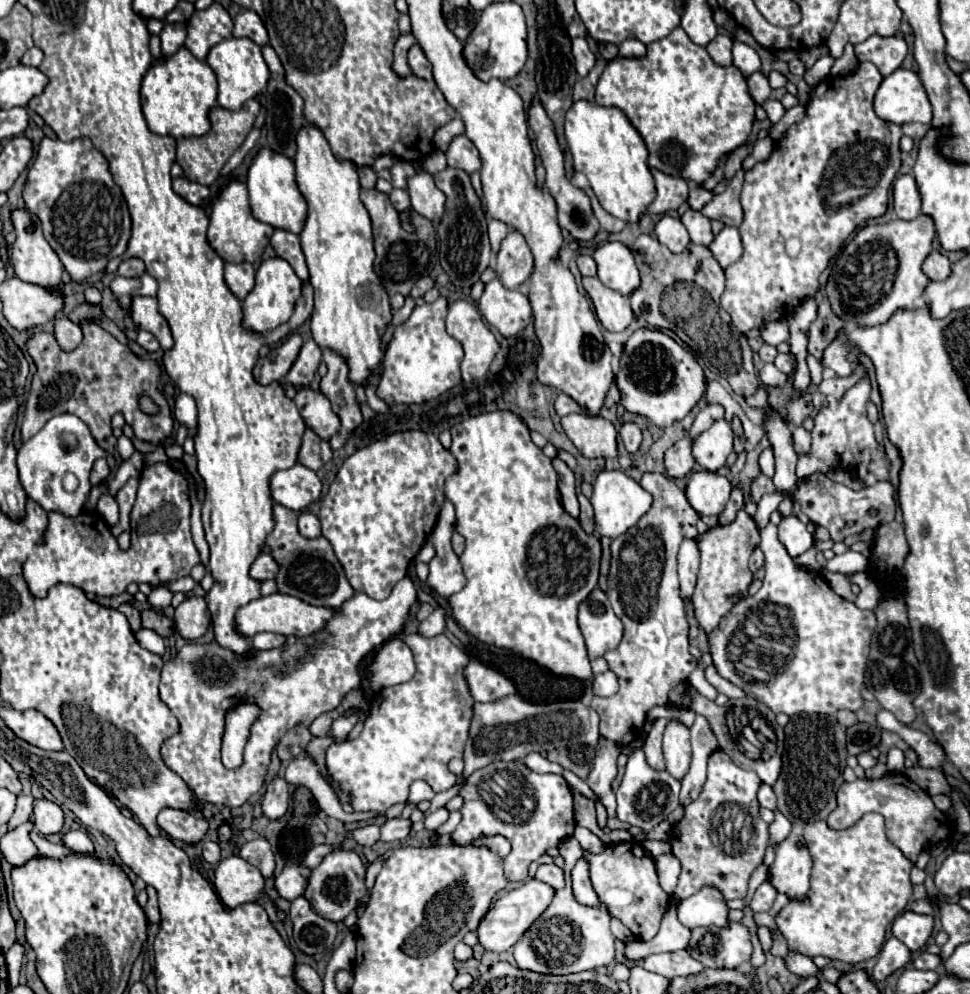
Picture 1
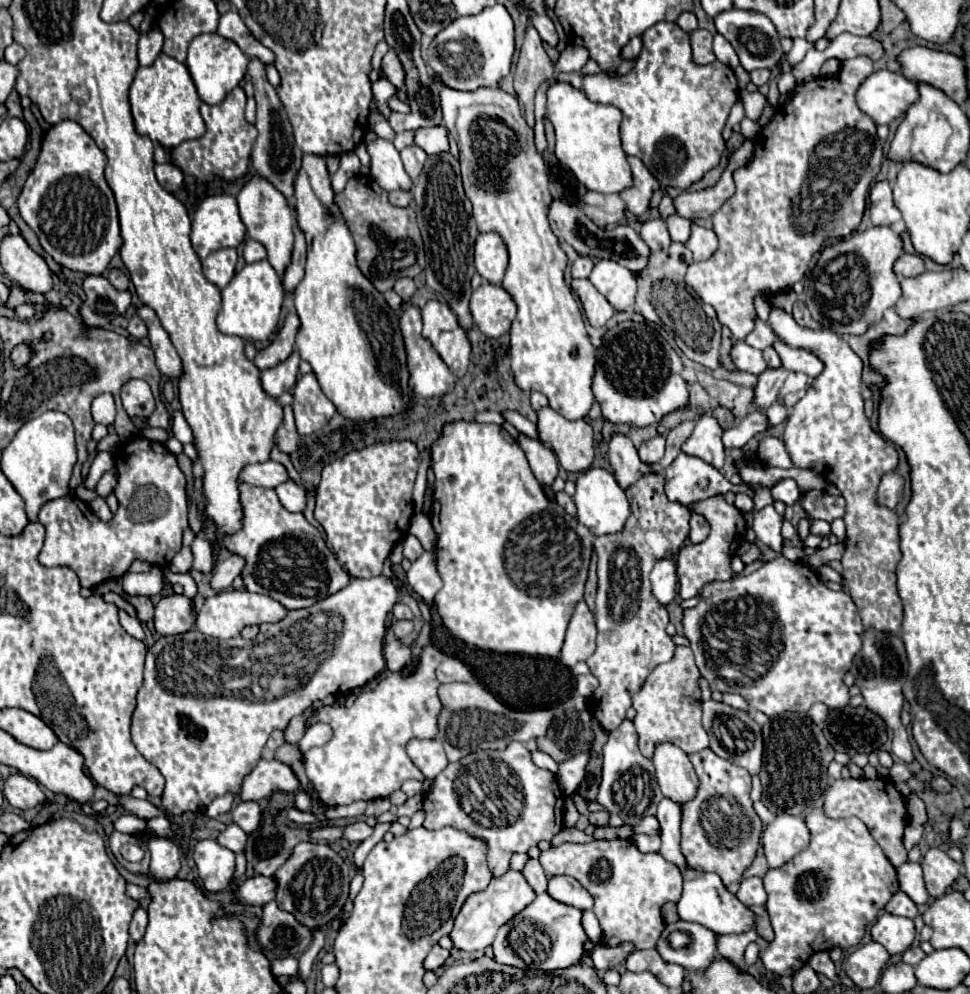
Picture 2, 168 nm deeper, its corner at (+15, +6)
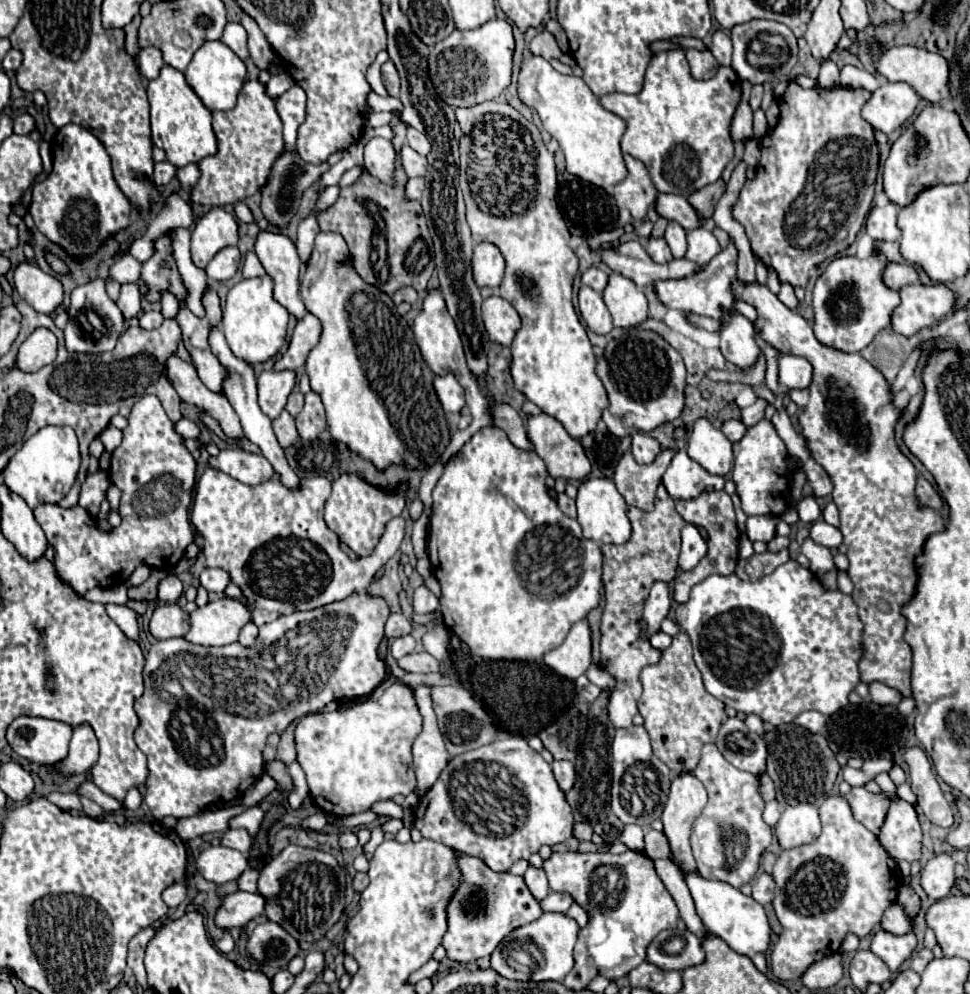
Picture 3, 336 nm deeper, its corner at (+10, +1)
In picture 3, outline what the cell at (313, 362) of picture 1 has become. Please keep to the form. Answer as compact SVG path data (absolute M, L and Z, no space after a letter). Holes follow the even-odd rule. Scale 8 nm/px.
M263 371L259 375L259 407L269 419L275 419L285 409L287 397L293 391L295 383L295 371Z

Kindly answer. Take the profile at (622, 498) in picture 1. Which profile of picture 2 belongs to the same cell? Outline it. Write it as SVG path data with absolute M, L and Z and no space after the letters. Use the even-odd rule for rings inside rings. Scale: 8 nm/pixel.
M588 468L586 472L582 472L576 478L574 502L578 508L578 514L576 514L578 522L584 524L594 536L620 532L624 528L628 516L630 516L630 504L626 500L624 490L616 484L612 472L608 472L604 468Z

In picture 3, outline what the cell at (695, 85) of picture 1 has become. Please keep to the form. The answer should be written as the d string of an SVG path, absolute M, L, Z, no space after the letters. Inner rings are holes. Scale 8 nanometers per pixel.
M669 49L651 59L639 93L609 93L599 101L607 111L625 119L627 131L623 133L621 149L645 163L657 191L689 197L693 191L715 183L733 159L729 127L739 97L739 77L731 67L719 67L715 77L697 81L689 73L685 51Z

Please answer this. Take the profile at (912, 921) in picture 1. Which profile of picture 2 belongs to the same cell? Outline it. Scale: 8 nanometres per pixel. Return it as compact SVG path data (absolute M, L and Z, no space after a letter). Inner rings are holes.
M880 914L870 930L872 940L880 942L890 956L902 954L914 942L914 922L894 914Z

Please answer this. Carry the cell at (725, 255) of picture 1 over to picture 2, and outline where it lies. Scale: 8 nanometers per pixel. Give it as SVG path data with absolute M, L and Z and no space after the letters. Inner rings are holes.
M692 224L692 234L686 242L686 248L694 254L694 260L708 260L716 252L716 234L714 230L706 230L698 224Z

